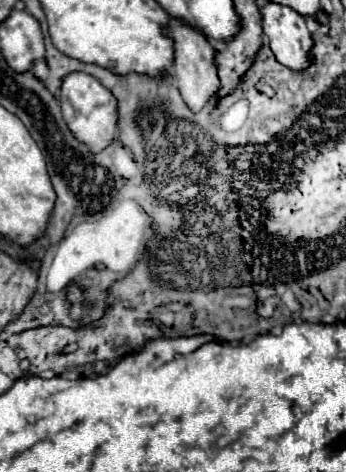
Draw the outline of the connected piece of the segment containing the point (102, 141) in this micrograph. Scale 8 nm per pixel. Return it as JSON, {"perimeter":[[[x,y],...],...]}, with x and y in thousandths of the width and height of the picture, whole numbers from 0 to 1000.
{"perimeter":[[[202,155],[179,172],[173,197],[179,248],[197,273],[214,282],[220,299],[254,307],[260,324],[289,324],[306,316],[341,286],[341,214],[318,189],[289,180],[266,159],[249,155]]]}

